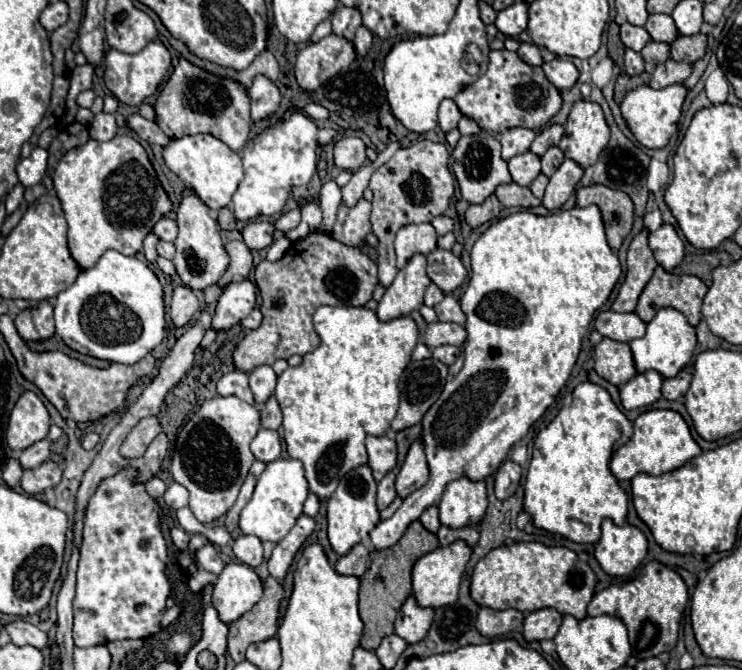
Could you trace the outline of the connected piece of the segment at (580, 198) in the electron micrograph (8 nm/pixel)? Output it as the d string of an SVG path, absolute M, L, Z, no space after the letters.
M587 186L577 190L577 206L589 206L595 204L601 210L607 242L613 252L619 250L625 236L631 232L633 226L633 202L625 192L611 190L607 186Z

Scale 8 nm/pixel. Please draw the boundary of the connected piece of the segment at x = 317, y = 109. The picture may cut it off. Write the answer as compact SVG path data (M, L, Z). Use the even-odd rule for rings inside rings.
M307 104L307 106L303 108L303 112L305 112L309 118L313 118L313 120L327 120L327 116L329 116L327 108L323 108L321 104L317 104L317 106Z

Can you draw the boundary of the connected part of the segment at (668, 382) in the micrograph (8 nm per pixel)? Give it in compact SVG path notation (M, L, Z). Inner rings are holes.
M681 370L677 376L663 380L663 396L667 400L681 400L689 390L689 384L691 384L691 372Z

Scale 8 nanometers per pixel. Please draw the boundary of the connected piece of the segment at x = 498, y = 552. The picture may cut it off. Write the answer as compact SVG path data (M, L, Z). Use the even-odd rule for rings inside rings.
M515 542L511 546L493 548L473 570L471 598L479 606L493 610L515 608L533 612L541 608L555 608L561 614L571 614L577 620L587 616L587 604L595 592L595 574L587 562L581 562L579 584L579 556L565 546L545 546L541 542Z

